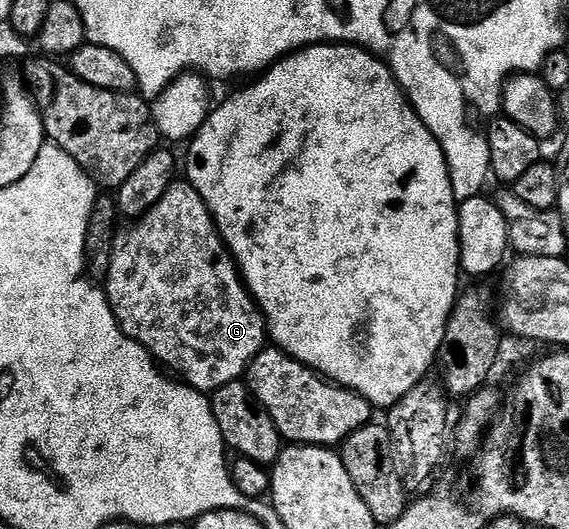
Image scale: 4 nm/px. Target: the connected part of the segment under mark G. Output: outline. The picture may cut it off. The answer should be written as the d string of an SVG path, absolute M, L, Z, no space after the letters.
M173 181L172 186L166 192L166 196L162 196L162 200L158 200L158 204L154 204L154 208L150 208L148 214L133 221L129 226L132 227L125 234L123 231L116 235L116 242L112 246L110 272L106 279L108 303L114 312L114 316L120 321L122 332L126 332L128 338L133 338L138 344L145 346L161 367L167 368L173 375L179 376L187 385L198 391L211 392L231 382L241 381L248 371L248 365L254 360L254 356L258 356L258 352L265 349L266 323L264 315L260 313L257 307L255 298L248 293L248 287L244 285L244 279L240 276L236 259L228 251L224 241L220 239L220 233L216 230L216 222L212 219L212 213L208 210L208 205L202 200L202 196L188 181Z

